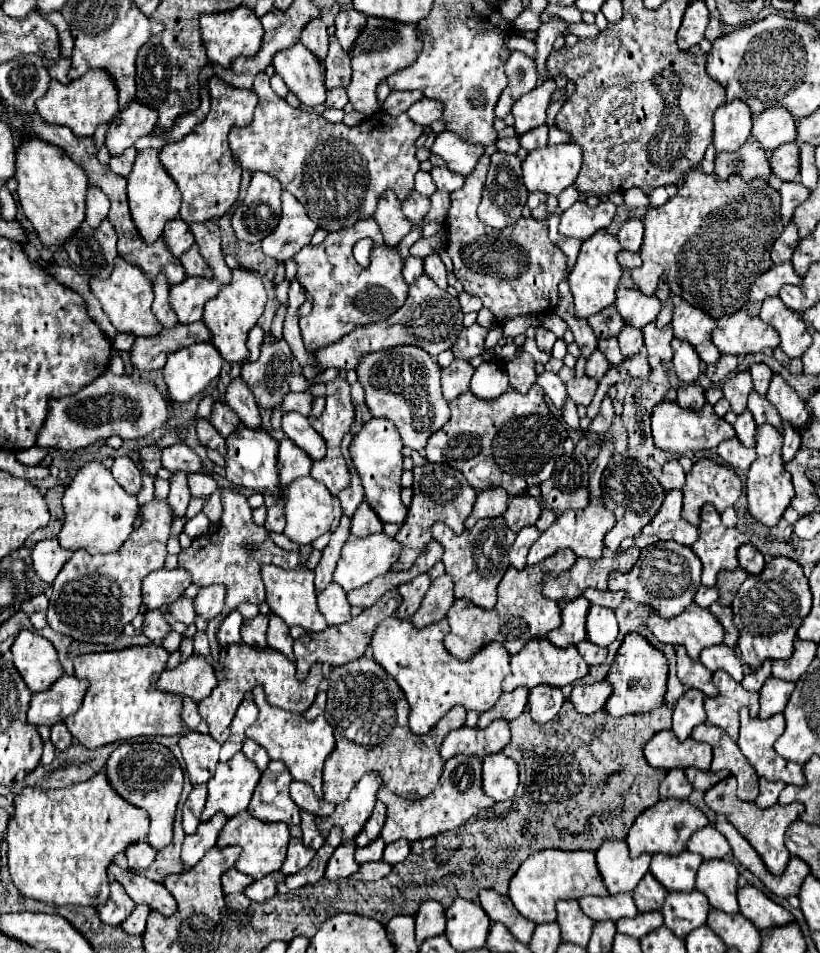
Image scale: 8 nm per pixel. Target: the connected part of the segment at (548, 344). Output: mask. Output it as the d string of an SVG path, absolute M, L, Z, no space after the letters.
M538 327L538 331L536 331L536 343L538 343L540 351L552 351L554 341L556 341L556 335L550 329Z

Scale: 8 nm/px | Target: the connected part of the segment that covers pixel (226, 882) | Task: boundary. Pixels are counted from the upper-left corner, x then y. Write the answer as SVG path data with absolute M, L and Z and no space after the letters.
M232 867L230 871L226 871L226 873L222 875L222 889L224 889L226 895L228 895L228 893L238 893L238 891L244 891L252 881L254 881L254 879L252 879L250 875L244 875L244 873L240 873L240 871L236 871L236 869Z

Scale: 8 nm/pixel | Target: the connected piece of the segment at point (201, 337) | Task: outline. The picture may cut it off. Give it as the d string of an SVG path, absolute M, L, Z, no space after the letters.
M196 321L190 325L176 323L174 327L162 327L158 335L152 337L136 337L134 347L130 349L130 359L132 367L144 371L144 369L160 369L166 363L166 355L180 349L188 347L192 343L200 341L212 341L212 333L206 323Z

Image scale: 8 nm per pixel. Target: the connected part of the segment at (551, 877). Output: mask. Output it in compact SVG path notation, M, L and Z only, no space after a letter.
M542 849L528 857L512 877L508 893L514 907L534 923L556 921L556 901L580 899L584 895L608 895L596 865L596 853L562 849Z

